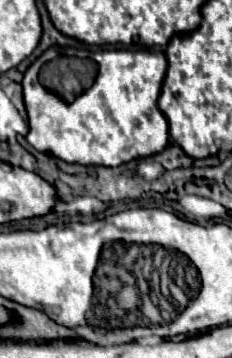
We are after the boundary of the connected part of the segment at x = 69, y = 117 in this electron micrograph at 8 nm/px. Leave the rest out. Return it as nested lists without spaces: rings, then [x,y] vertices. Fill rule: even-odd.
[[[148,49],[100,50],[94,52],[92,58],[100,66],[98,76],[94,84],[72,102],[66,102],[40,84],[38,72],[44,64],[42,58],[26,70],[22,86],[26,112],[30,112],[30,132],[26,136],[28,144],[66,162],[112,168],[162,152],[170,140],[166,116],[158,108],[166,56]]]

